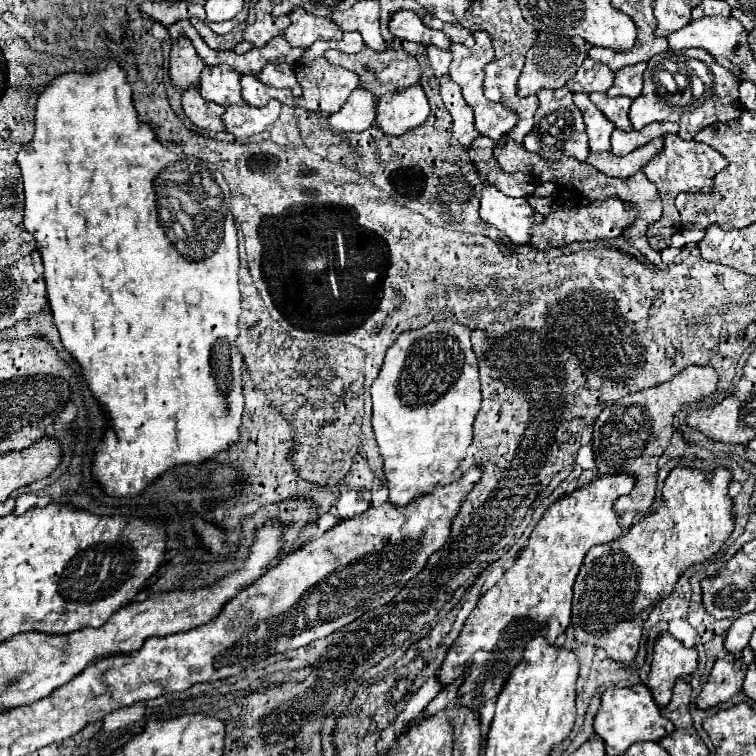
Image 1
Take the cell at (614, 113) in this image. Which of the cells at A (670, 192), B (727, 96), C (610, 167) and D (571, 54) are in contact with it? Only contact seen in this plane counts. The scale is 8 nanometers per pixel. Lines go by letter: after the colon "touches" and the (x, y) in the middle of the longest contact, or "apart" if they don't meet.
A: apart
B: touches (628, 115)
C: apart
D: apart

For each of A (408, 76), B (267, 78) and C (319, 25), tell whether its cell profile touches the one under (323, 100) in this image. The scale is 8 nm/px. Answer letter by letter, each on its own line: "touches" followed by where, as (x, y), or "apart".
A: touches (342, 66)
B: touches (297, 81)
C: touches (325, 39)

